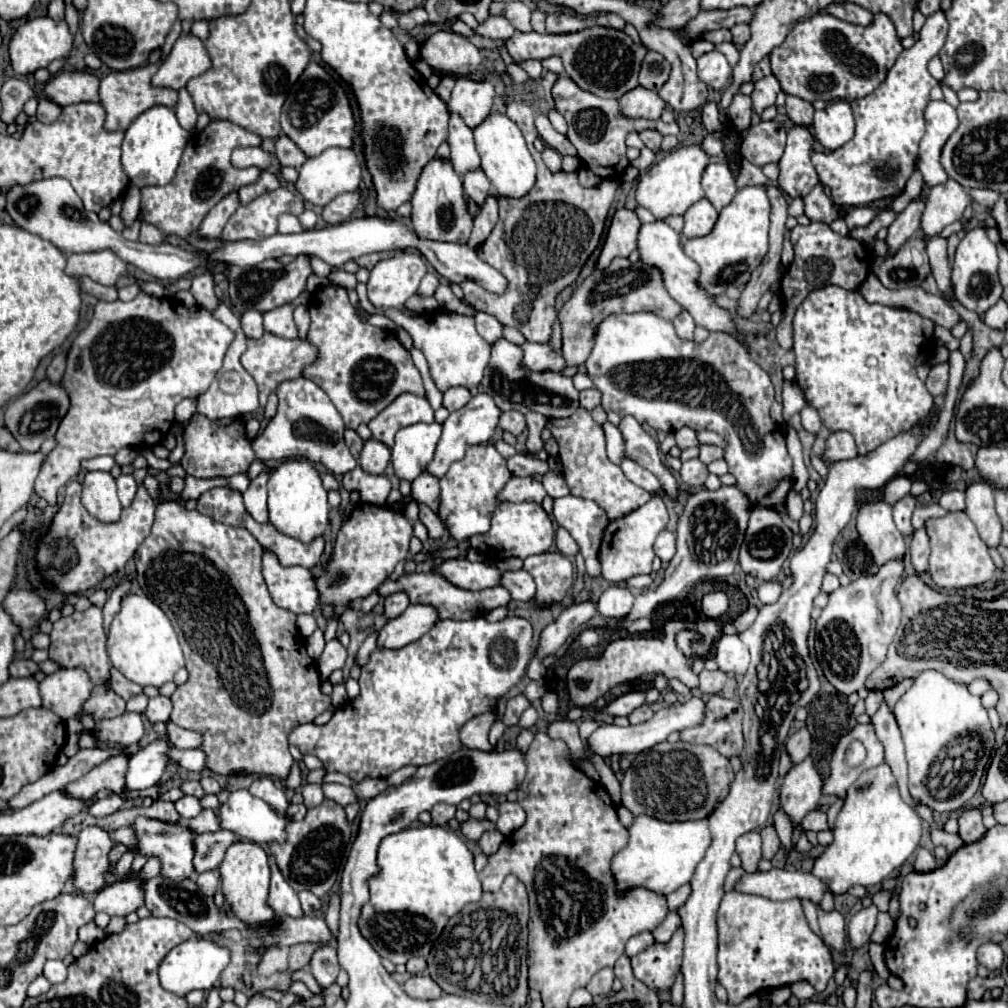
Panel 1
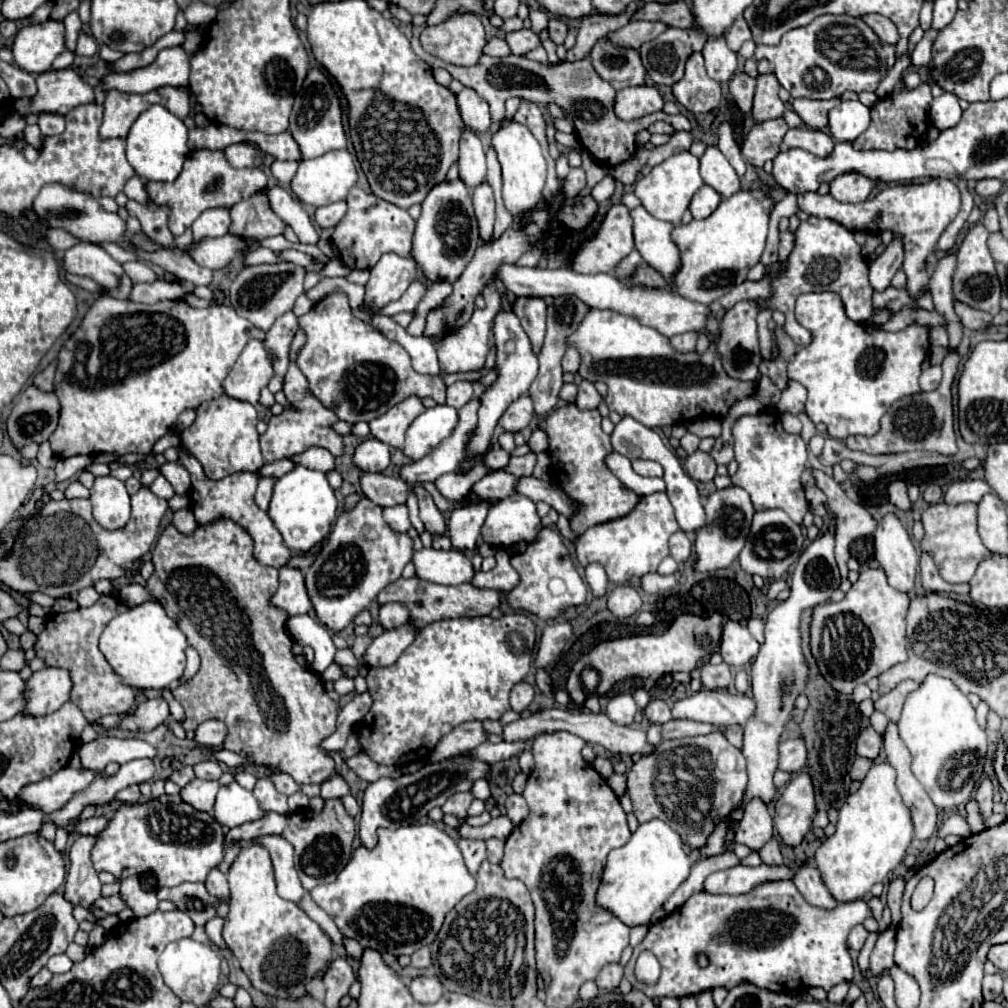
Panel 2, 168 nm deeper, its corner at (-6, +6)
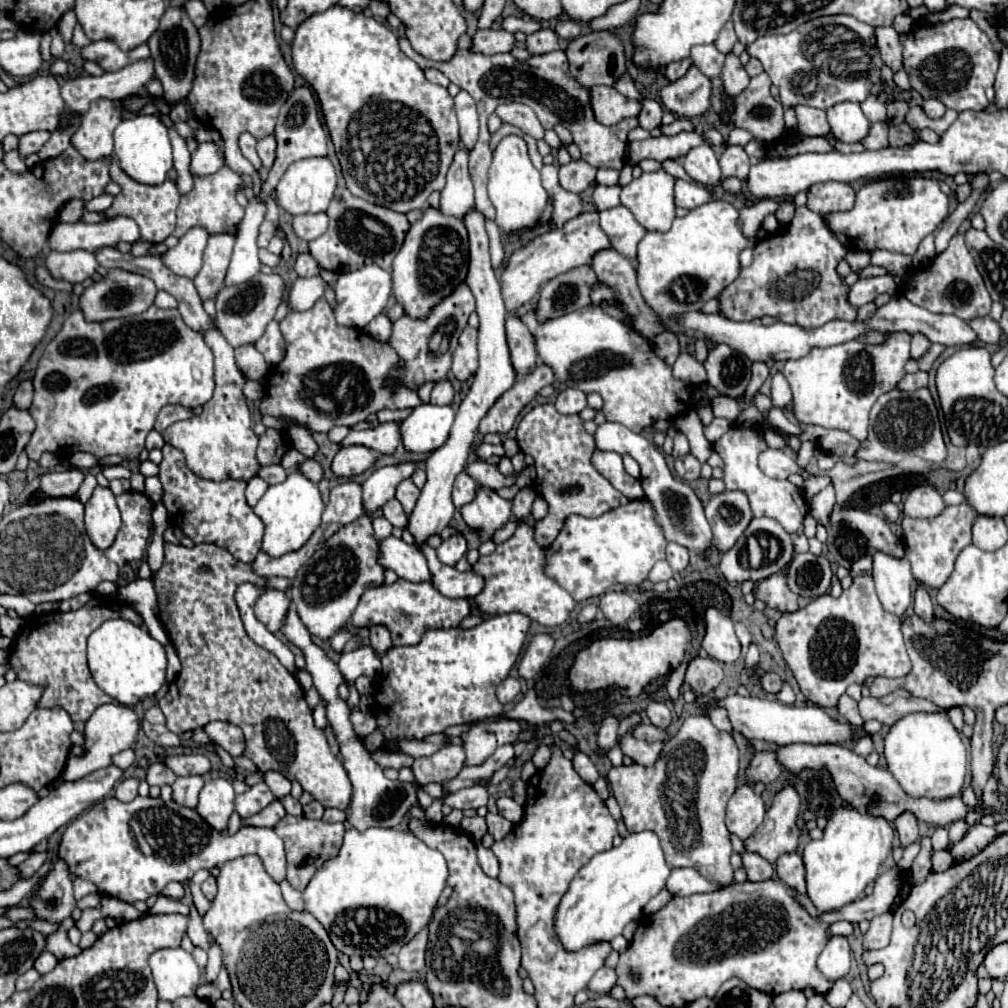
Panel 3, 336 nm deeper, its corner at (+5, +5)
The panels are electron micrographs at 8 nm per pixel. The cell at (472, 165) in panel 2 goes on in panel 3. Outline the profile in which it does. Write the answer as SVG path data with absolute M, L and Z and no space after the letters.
M460 149L450 165L446 187L440 191L440 211L464 219L474 209L474 187L468 175L468 151Z

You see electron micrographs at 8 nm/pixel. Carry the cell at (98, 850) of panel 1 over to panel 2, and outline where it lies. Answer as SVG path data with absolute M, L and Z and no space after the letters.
M97 834L79 836L69 850L69 874L65 880L65 898L77 906L89 908L101 896L101 882L91 862L91 850Z

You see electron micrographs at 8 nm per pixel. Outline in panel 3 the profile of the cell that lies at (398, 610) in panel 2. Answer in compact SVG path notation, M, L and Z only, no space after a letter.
M374 625L370 627L370 647L374 647L374 653L378 657L386 655L386 651L392 647L390 641L390 631L384 625Z

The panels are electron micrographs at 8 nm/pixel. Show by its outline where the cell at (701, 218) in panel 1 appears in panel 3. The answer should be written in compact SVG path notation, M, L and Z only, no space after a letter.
M676 179L674 195L676 195L676 207L684 207L684 209L694 209L694 207L700 207L700 205L710 201L710 189L708 187L688 183L682 179Z

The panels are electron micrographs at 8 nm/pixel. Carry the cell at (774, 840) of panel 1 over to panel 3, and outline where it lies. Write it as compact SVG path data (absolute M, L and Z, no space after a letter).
M742 853L742 861L744 861L744 869L746 869L746 875L748 875L748 881L766 881L766 879L772 879L774 875L774 867L762 859L760 855L756 853Z

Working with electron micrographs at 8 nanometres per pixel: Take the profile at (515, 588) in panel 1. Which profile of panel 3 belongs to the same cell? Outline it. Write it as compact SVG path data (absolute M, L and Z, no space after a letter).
M428 545L422 547L426 559L428 559L428 567L430 567L430 575L432 575L432 585L442 591L442 595L450 597L450 599L458 599L458 597L476 597L482 587L484 587L484 579L472 571L460 573L454 567L448 567L444 563L438 561L436 551Z

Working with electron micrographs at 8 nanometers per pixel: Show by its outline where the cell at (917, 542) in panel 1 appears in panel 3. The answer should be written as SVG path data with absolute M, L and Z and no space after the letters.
M918 587L914 591L914 611L916 611L918 617L926 619L928 623L934 621L934 609L932 609L932 601L930 601L926 587Z

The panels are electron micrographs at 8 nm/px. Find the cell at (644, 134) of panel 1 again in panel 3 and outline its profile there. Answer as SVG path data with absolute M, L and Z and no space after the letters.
M642 99L642 109L638 113L638 123L642 129L654 129L660 125L662 119L662 105L654 99Z

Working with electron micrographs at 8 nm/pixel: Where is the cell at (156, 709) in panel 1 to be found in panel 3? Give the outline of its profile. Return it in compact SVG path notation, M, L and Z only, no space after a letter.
M106 703L106 705L98 707L94 711L94 715L86 721L84 745L82 745L82 747L86 747L86 755L82 755L82 757L70 755L70 759L66 763L66 769L62 773L62 779L64 781L74 781L74 779L86 777L90 771L96 771L96 769L102 769L102 767L110 767L112 765L112 757L116 753L120 753L120 751L124 751L124 749L134 745L138 729L140 729L140 719L130 707L120 705L120 703Z

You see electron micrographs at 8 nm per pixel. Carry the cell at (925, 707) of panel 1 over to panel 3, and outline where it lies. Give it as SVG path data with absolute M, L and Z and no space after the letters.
M912 713L898 719L884 739L884 759L908 795L948 799L962 791L968 763L966 747L946 713Z

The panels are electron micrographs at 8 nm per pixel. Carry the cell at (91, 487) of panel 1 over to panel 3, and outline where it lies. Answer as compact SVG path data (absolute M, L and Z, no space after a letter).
M96 487L90 501L86 503L86 533L94 547L110 547L120 525L120 511L116 507L114 493L106 487Z

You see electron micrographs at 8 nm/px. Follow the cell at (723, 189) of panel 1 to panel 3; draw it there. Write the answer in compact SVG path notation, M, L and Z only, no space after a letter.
M704 143L700 147L690 149L690 153L682 159L682 165L686 173L702 185L714 187L720 183L720 167L718 167L718 157L712 149L712 145Z

